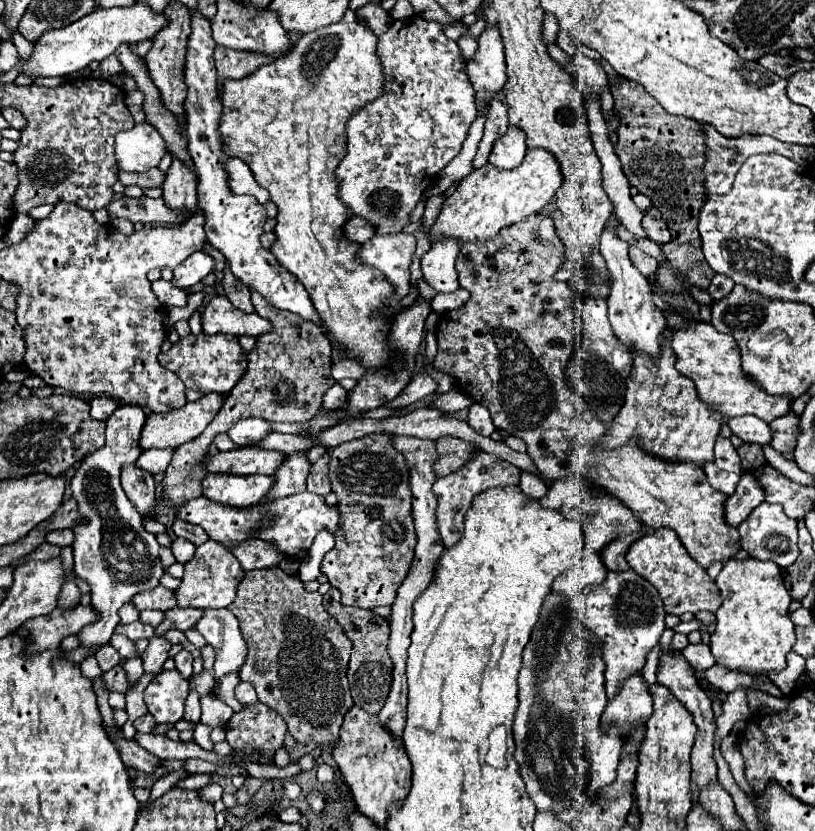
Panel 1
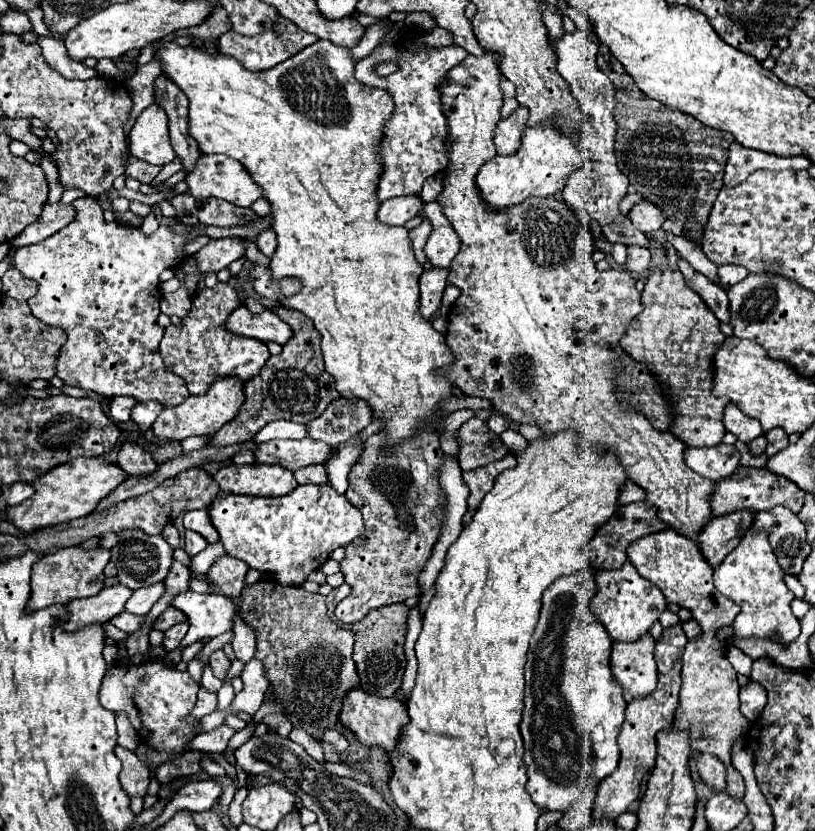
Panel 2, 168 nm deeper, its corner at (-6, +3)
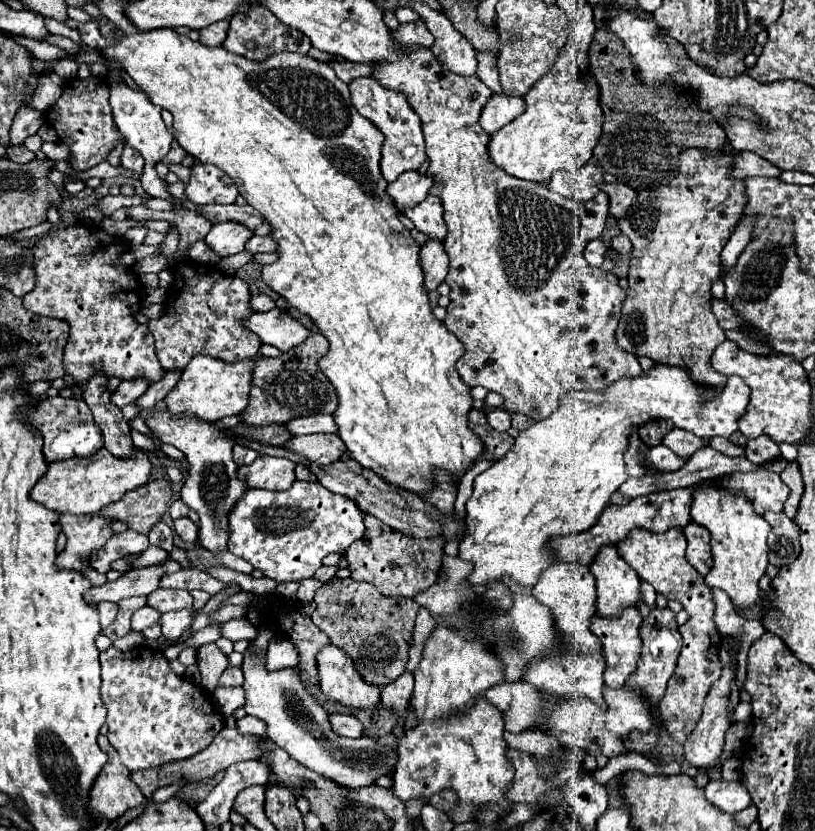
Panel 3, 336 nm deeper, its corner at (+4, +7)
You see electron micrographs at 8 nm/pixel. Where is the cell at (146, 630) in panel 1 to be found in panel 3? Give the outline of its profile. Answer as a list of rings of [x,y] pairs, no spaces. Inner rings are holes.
[[[98,603],[98,615],[100,615],[100,625],[108,627],[114,617],[118,615],[118,605],[116,603]]]

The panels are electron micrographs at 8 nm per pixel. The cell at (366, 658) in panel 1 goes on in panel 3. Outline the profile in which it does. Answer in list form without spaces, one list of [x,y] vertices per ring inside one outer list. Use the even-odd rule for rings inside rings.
[[[336,577],[326,581],[316,591],[314,603],[314,625],[318,625],[318,629],[328,635],[330,643],[344,649],[354,659],[354,667],[364,677],[364,681],[386,687],[406,671],[410,649],[408,641],[412,637],[418,613],[418,603],[414,599],[386,597],[370,583],[354,581],[352,577]]]

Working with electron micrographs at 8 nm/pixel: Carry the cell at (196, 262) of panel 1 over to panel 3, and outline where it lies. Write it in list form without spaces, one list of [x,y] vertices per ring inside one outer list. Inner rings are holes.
[[[224,221],[224,223],[216,223],[210,233],[206,235],[206,243],[222,257],[226,255],[236,255],[240,251],[244,251],[246,241],[254,235],[252,229],[248,229],[246,225],[238,223],[238,221]]]

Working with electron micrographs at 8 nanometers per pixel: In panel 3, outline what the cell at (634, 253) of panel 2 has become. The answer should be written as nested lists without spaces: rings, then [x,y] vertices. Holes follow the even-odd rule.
[[[616,235],[616,237],[612,237],[610,245],[612,245],[612,249],[614,249],[616,253],[620,253],[620,255],[626,255],[626,253],[632,251],[632,243],[630,243],[630,239],[628,239],[626,235]]]

